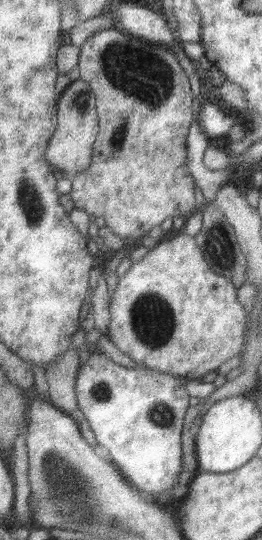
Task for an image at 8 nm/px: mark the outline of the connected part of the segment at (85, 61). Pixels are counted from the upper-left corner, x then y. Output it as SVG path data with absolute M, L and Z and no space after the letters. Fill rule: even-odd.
M111 27L95 33L84 43L80 61L82 79L91 83L98 97L102 132L91 169L73 178L70 194L77 209L104 218L106 226L129 246L147 236L151 228L161 226L166 218L186 217L197 206L195 181L187 158L187 134L193 123L191 84L177 57L155 45Z

